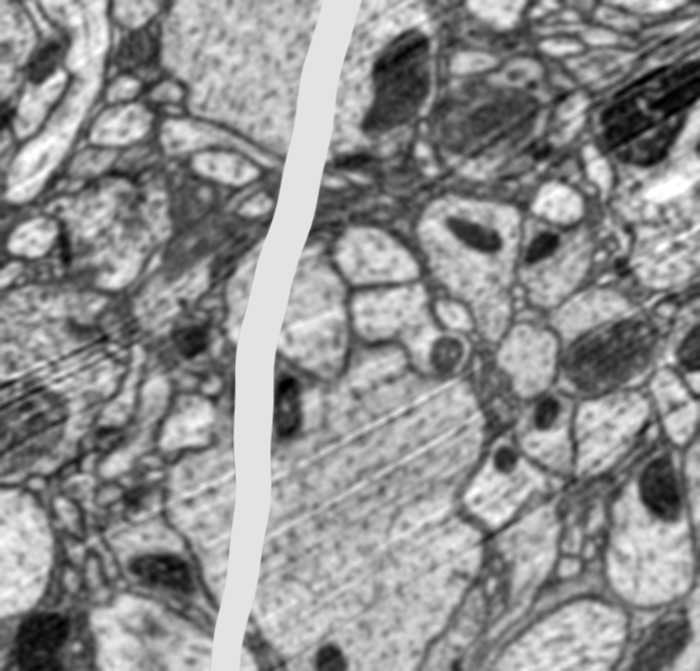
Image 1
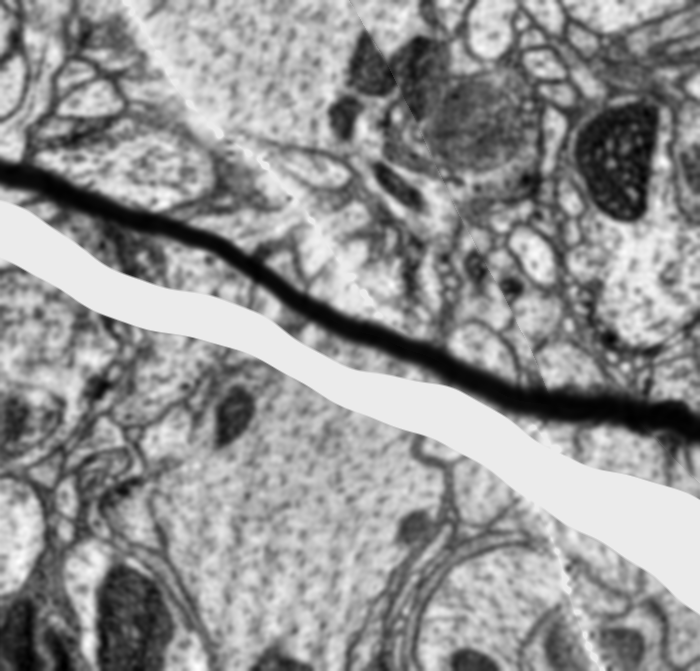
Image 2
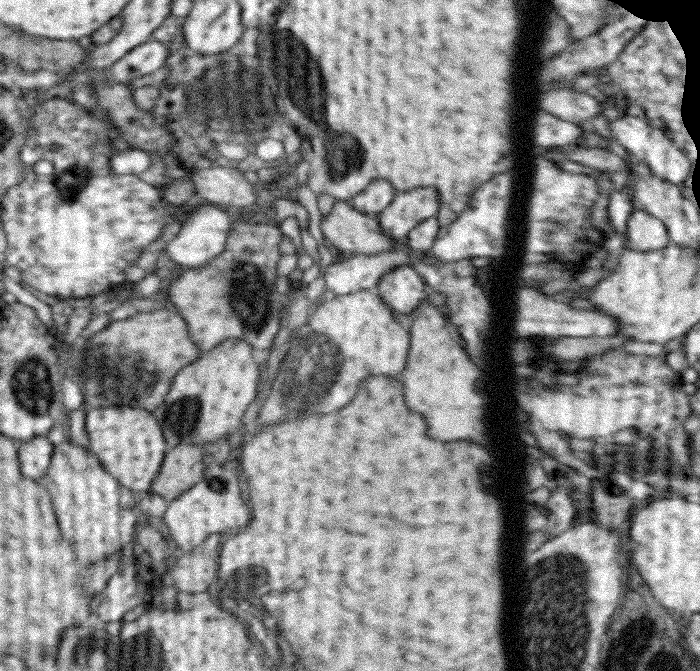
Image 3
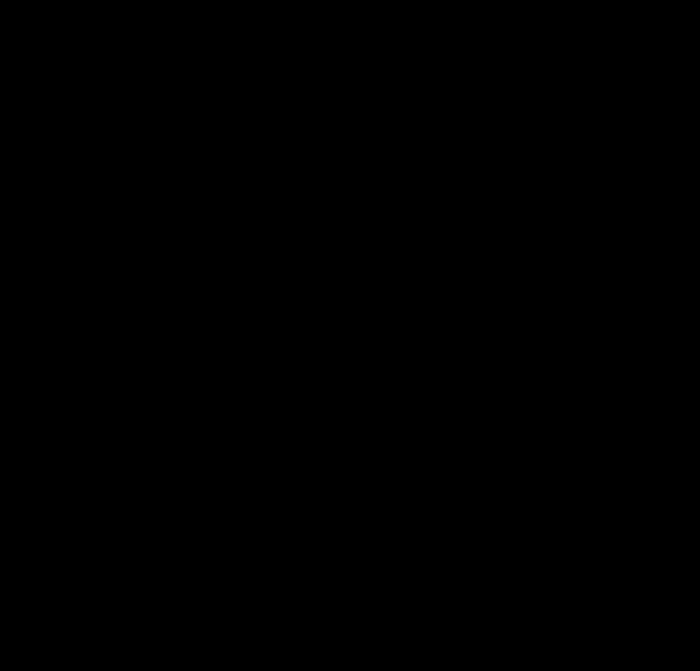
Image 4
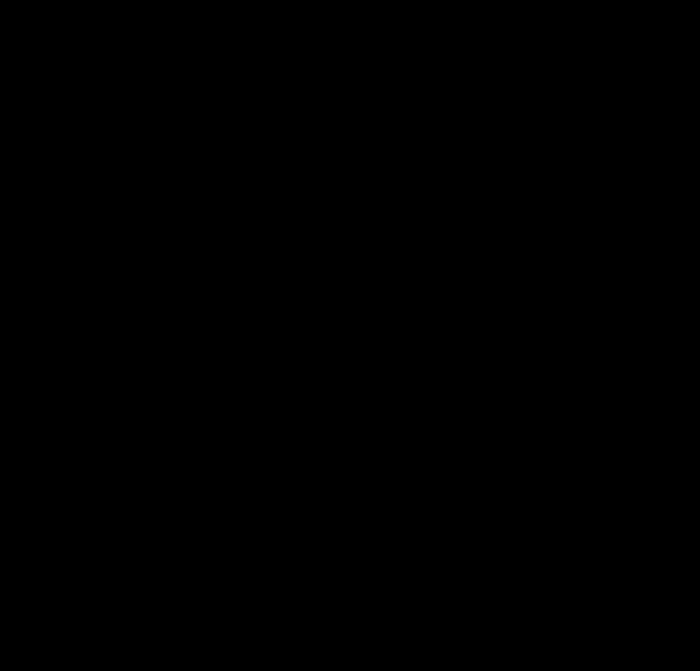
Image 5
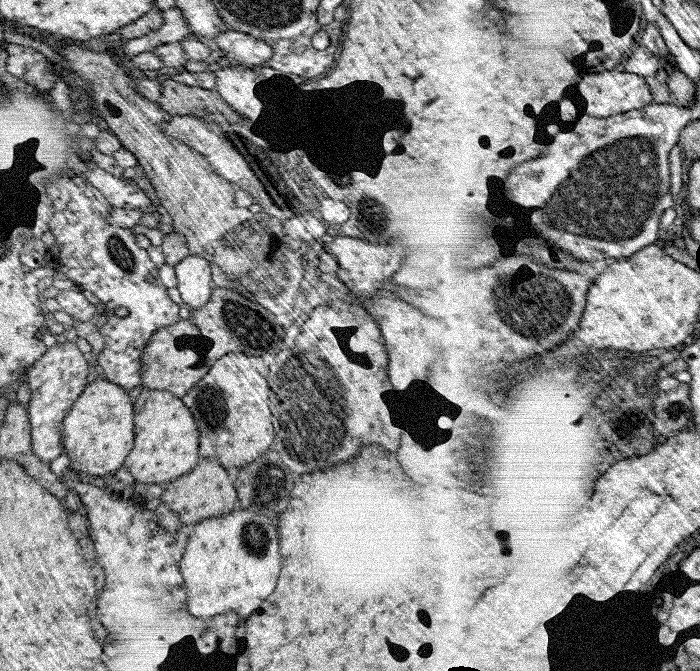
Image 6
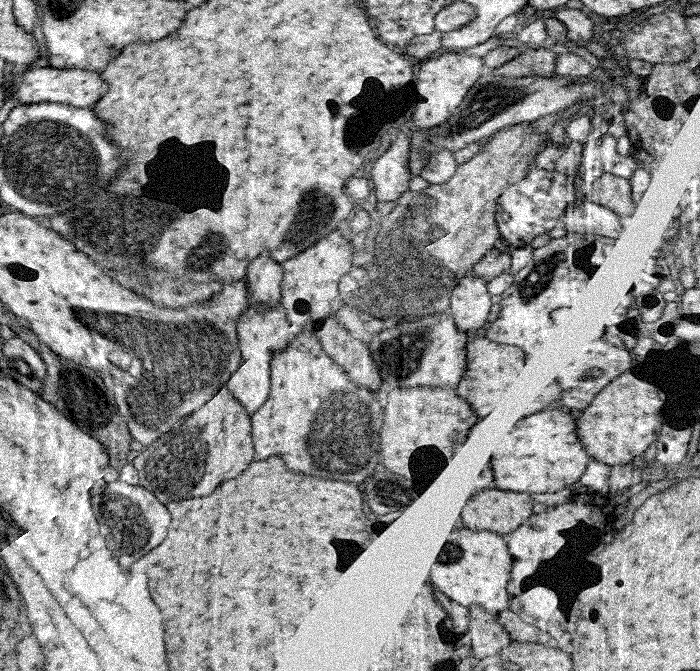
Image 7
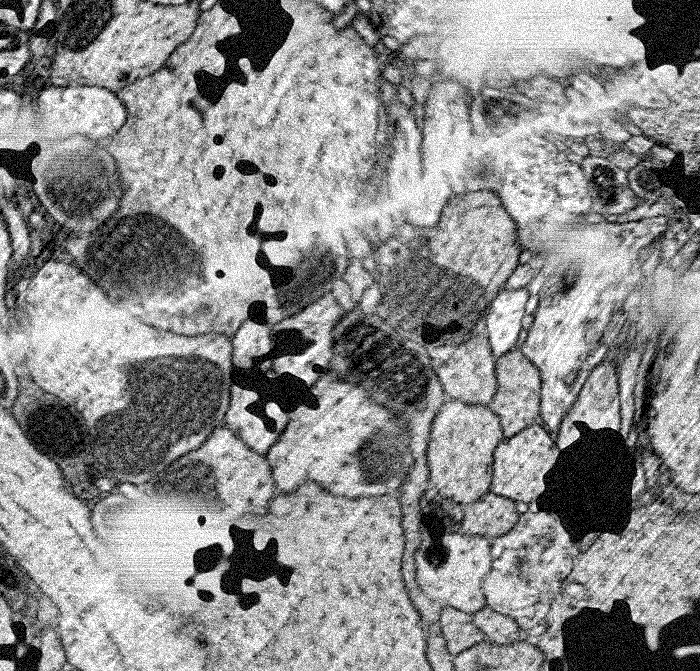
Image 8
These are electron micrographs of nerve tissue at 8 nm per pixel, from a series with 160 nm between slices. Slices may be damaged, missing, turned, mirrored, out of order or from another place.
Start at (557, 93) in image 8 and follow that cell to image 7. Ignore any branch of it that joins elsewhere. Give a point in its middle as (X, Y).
(539, 63)

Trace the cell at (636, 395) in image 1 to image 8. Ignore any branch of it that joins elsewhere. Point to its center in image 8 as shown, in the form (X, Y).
(530, 467)

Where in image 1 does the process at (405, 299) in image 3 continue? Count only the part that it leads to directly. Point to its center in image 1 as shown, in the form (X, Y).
(378, 254)

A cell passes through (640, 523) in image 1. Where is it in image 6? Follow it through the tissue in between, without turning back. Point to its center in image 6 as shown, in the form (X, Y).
(100, 428)

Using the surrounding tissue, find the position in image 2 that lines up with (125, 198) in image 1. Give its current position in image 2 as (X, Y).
(122, 157)

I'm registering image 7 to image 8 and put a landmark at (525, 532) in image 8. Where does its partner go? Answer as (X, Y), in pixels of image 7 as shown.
(538, 534)

